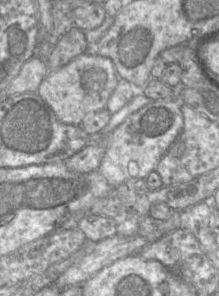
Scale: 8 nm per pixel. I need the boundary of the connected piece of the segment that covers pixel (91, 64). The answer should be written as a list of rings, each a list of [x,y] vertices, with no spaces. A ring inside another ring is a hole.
[[[87,51],[65,66],[48,72],[38,87],[37,93],[51,107],[61,122],[81,125],[88,114],[106,108],[118,81],[116,67],[110,58]]]

